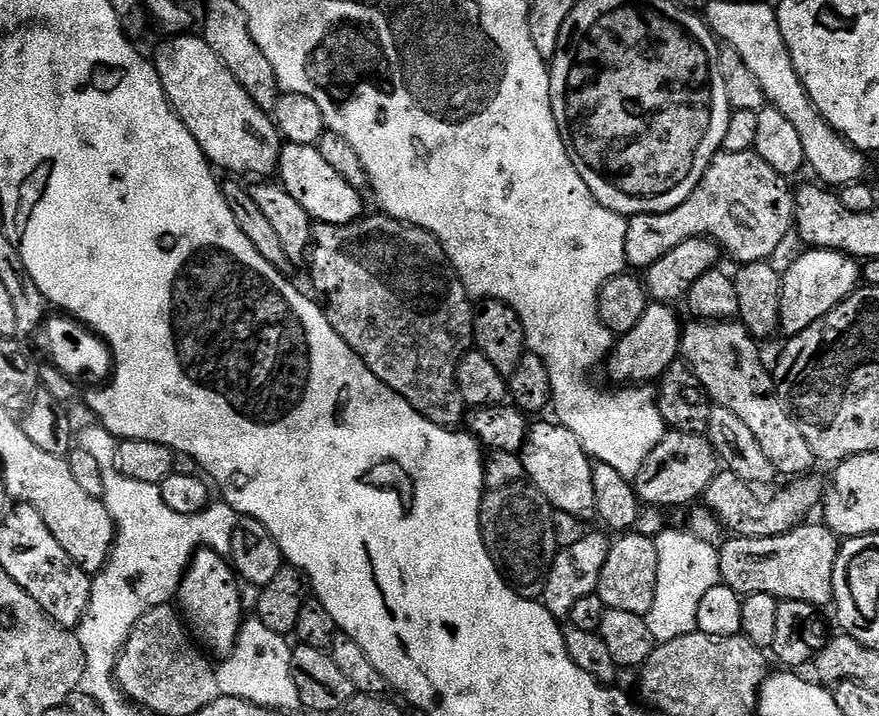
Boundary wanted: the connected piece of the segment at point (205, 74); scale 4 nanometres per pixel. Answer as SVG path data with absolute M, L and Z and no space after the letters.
M185 34L174 36L163 41L164 45L157 50L154 55L154 63L156 65L156 73L162 82L162 90L166 94L168 103L172 105L172 111L176 117L186 126L186 130L190 130L190 134L194 134L194 142L198 142L198 146L204 152L204 157L208 159L208 163L217 169L225 168L228 174L240 174L236 172L272 172L277 171L280 162L280 149L282 147L282 137L276 128L276 121L265 109L260 108L254 102L254 98L250 98L250 94L246 94L244 87L238 82L238 78L234 78L234 74L230 74L228 67L221 62L218 54L214 54L214 50L204 41L203 35Z

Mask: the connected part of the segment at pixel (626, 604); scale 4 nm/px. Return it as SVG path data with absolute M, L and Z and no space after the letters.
M633 530L627 534L620 534L611 541L606 566L602 566L595 595L602 598L605 609L630 610L630 614L647 617L650 606L654 602L654 586L658 582L658 550L653 537L643 536L640 530Z

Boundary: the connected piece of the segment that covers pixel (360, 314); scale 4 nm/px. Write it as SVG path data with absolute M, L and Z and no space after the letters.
M368 214L359 220L343 224L342 226L316 224L313 227L310 245L312 280L316 283L317 290L324 292L325 301L323 300L323 303L326 305L328 321L330 326L334 326L338 338L342 338L342 342L346 342L346 346L350 346L350 350L354 350L354 354L358 354L358 358L362 358L364 365L386 387L394 390L406 402L410 402L410 406L414 406L414 410L418 410L418 414L422 414L427 420L434 422L440 428L455 429L466 415L466 405L462 398L462 390L458 390L458 366L462 362L464 355L470 351L474 344L472 339L474 334L473 297L468 295L466 286L458 278L458 274L452 268L451 262L446 258L438 238L434 238L434 234L430 234L413 224L403 224L400 220L395 220L383 214L375 215L371 216L371 214Z

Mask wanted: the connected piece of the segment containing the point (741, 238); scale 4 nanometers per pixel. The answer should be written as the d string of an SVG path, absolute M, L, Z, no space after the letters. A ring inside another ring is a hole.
M721 150L712 159L706 174L702 174L698 186L690 194L690 198L686 198L686 202L674 206L674 210L643 212L628 220L626 261L631 267L633 264L640 268L636 270L646 270L654 262L658 262L662 254L670 254L674 246L699 236L716 241L721 249L726 250L727 255L729 252L736 259L737 265L771 261L772 255L783 246L784 239L788 232L790 236L796 223L796 198L793 189L788 189L788 184L786 177L778 174L778 170L772 169L768 163L762 162L762 158L754 150L742 154L730 154Z

